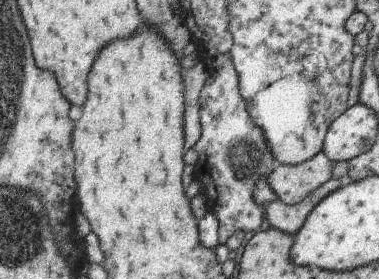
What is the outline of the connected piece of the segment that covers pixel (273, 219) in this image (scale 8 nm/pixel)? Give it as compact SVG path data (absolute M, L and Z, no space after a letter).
M331 178L316 188L309 197L305 198L303 203L288 205L279 199L271 202L265 207L267 212L265 226L295 235L304 226L305 219L313 210L314 205L329 196L331 192L335 192L339 186L341 186L341 181Z

